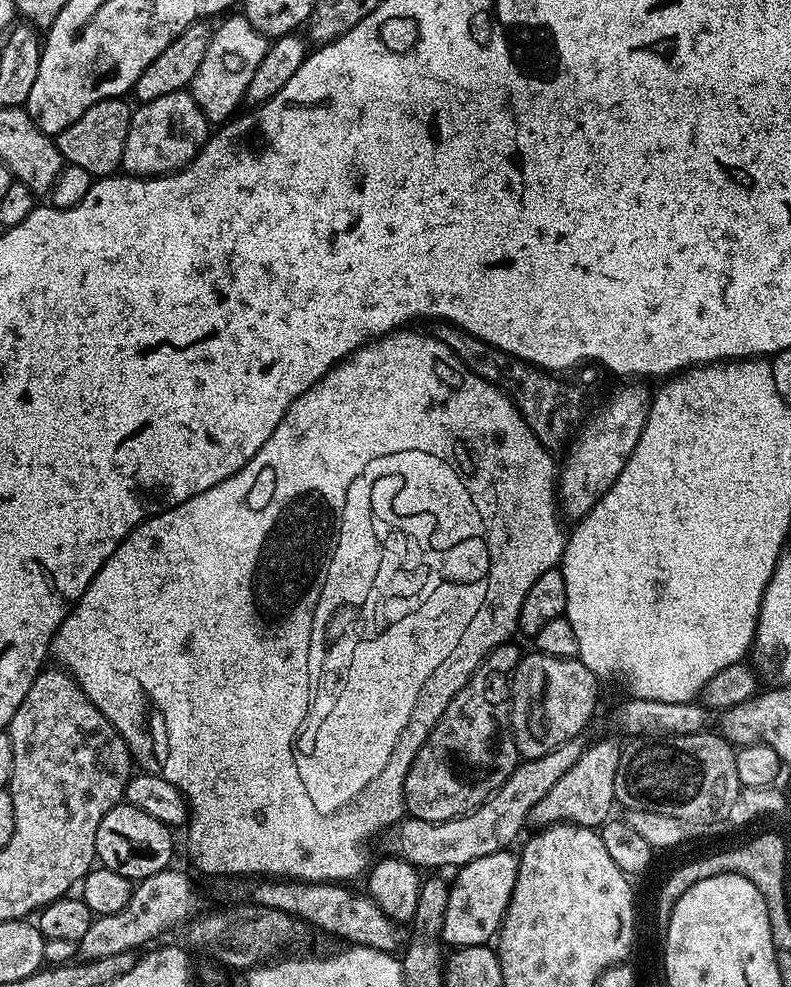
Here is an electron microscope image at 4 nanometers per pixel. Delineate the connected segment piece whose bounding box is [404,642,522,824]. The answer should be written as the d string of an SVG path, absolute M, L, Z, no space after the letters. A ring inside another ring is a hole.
M512 642L502 644L482 661L480 669L468 679L468 685L452 699L450 706L446 706L444 717L435 724L426 742L418 750L404 779L404 798L409 817L434 824L458 819L479 807L510 778L518 763L516 741L512 739L510 723L512 676L522 659L522 652L514 645Z

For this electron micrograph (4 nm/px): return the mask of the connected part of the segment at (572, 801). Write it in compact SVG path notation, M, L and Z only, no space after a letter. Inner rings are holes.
M608 742L598 744L594 748L592 748L592 746L587 747L583 755L578 758L578 762L574 763L574 766L571 766L570 770L566 771L566 774L563 774L562 778L558 778L558 782L555 782L554 786L551 787L541 799L539 799L538 803L530 811L528 811L527 823L531 826L533 824L533 826L536 827L536 830L545 830L555 824L577 824L579 828L599 829L601 825L613 815L612 804L614 805L614 801L616 800L616 772L620 769L621 755L622 749L620 749L618 745L610 744Z

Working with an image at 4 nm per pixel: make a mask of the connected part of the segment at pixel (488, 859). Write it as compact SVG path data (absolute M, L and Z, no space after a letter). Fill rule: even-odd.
M512 850L496 851L486 854L485 857L475 858L465 864L455 874L456 881L452 880L448 889L448 900L443 905L444 921L442 925L442 940L445 945L457 944L488 944L499 933L500 925L504 923L504 912L512 897L512 891L516 885L520 861L517 853Z

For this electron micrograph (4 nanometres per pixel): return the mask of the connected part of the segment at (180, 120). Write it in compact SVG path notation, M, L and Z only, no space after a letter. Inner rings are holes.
M181 90L162 94L162 98L143 101L132 114L122 168L129 176L155 178L187 168L208 143L210 125L191 91Z

